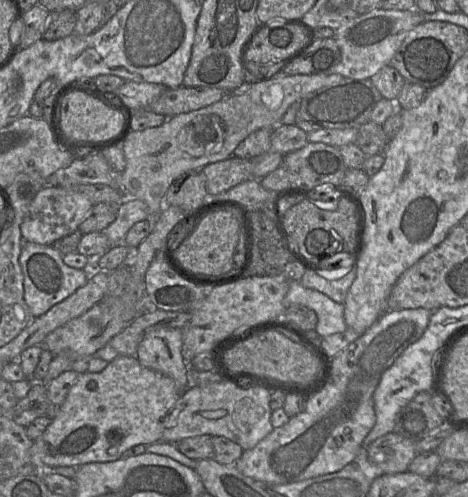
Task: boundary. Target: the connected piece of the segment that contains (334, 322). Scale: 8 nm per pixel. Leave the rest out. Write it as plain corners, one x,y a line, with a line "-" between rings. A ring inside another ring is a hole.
290,281
285,297
285,307
301,304
316,312
318,323
317,333
325,338
331,334
344,332
348,326
344,319
344,304
335,302
327,295
300,284
300,281

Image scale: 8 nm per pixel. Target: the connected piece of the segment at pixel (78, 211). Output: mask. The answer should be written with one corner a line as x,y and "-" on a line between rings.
47,185
34,197
27,210
27,216
21,224
21,235
24,242
52,246
57,240
62,239
79,229
94,203
85,195
65,189
56,185

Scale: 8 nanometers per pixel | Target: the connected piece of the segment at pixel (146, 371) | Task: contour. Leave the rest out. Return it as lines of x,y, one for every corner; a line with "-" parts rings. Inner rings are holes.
119,354
101,372
79,373
60,413
31,447
36,466
33,475
42,479
43,471
52,467
115,461
129,448
160,441
163,419
173,410
182,392
171,377
141,365
133,356
-
90,381
96,382
95,390
88,388

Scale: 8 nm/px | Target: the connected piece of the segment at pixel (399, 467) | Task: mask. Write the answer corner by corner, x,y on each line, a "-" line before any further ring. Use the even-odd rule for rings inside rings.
390,432
368,447
369,459
381,470
381,474
397,474
408,471
409,465
418,455
416,443
400,434

